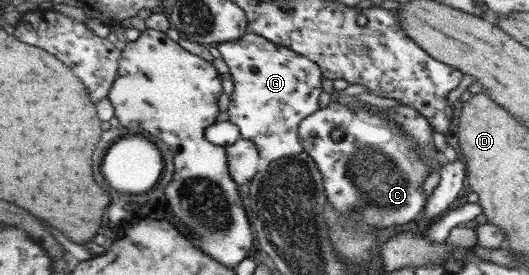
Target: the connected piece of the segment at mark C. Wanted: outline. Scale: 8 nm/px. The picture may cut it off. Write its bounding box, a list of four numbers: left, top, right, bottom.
[299,102,433,230]

